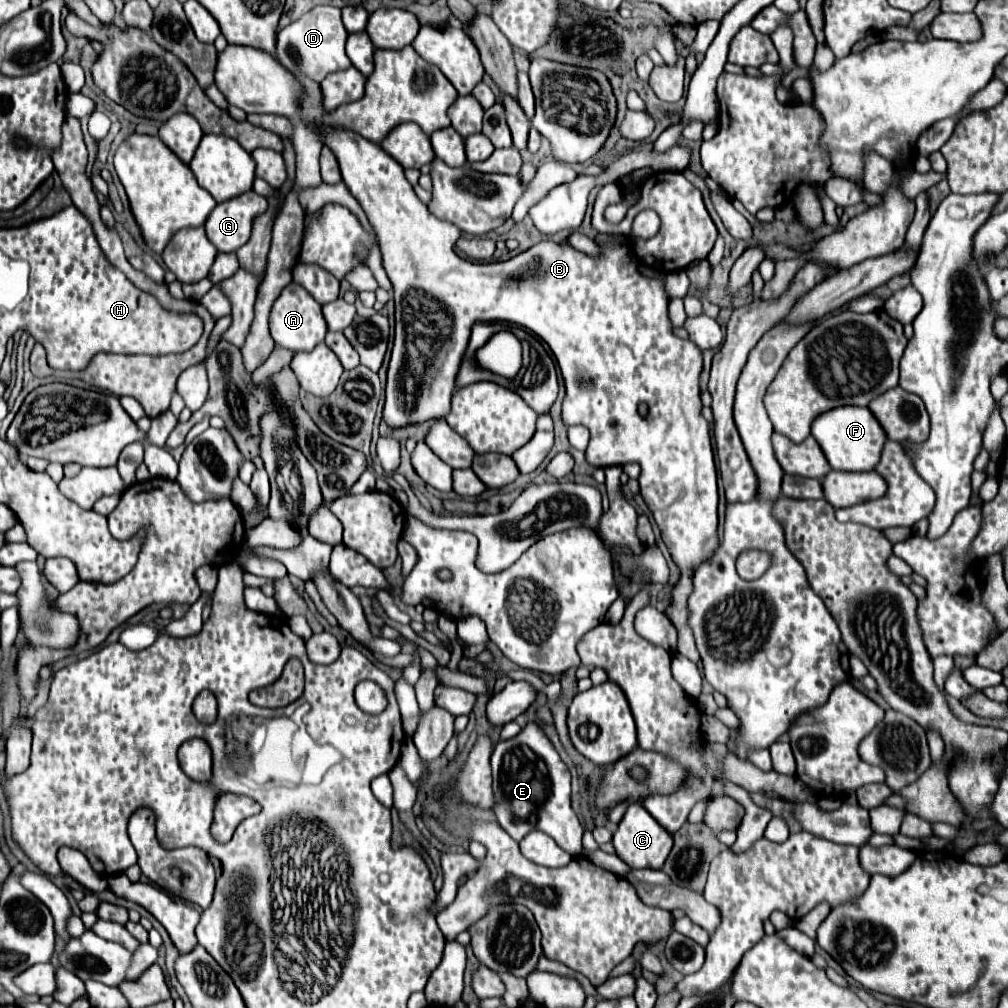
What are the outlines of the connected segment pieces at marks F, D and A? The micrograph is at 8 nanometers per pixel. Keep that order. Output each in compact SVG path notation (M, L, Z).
M842 407L842 409L832 409L830 413L822 415L818 421L812 425L812 435L822 447L828 463L836 471L874 471L876 465L880 463L884 443L888 441L886 431L878 423L878 419L872 415L868 407Z
M318 5L278 31L276 59L292 75L320 83L326 75L352 67L352 61L346 55L346 39L348 39L348 31L342 23L342 11L332 5Z
M296 283L286 285L282 289L280 297L274 301L274 307L270 313L270 335L276 341L276 345L290 349L294 353L312 351L318 343L324 341L326 331L328 331L328 327L326 327L320 303L316 303L314 297L300 285L296 285Z

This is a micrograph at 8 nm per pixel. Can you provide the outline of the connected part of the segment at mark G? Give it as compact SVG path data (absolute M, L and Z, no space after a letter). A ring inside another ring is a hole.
M254 191L218 203L204 225L208 239L218 251L240 249L250 239L254 217L264 213L266 207L266 197Z

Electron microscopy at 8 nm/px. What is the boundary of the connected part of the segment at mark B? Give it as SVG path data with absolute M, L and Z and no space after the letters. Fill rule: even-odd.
M344 129L326 131L324 141L330 149L334 149L346 187L362 205L370 225L376 231L382 251L382 263L394 287L395 333L387 371L382 421L392 429L400 429L412 423L444 419L450 413L452 393L456 389L456 375L460 371L460 363L470 341L470 329L476 321L512 321L540 335L552 347L552 353L556 355L556 361L564 375L566 397L562 403L562 419L568 425L584 425L590 429L590 445L586 449L588 463L592 467L623 466L624 463L638 463L642 467L638 479L640 493L662 531L662 539L668 545L672 559L682 571L682 577L672 591L672 605L666 609L666 615L678 631L678 653L698 663L700 655L692 637L692 629L688 627L686 599L692 591L694 569L702 561L706 561L706 557L710 557L710 553L720 542L716 515L718 474L711 424L702 417L702 351L696 343L684 341L674 335L668 319L668 295L662 281L640 275L632 249L626 245L608 245L606 253L594 259L572 247L542 241L508 261L470 263L458 257L454 251L454 239L460 237L458 227L434 217L428 211L428 207L416 197L412 185L404 177L404 169L384 149L380 149L380 145L374 145L368 139L356 135L354 131ZM406 319L420 319L424 325L428 325L430 321L432 325L436 325L434 321L444 319L448 323L444 329L450 331L440 345L432 365L424 371L424 379L420 381L412 413L406 413L406 409L400 407L400 391L396 385L396 379L402 377L400 373L406 359ZM640 401L648 403L648 417L638 415Z

